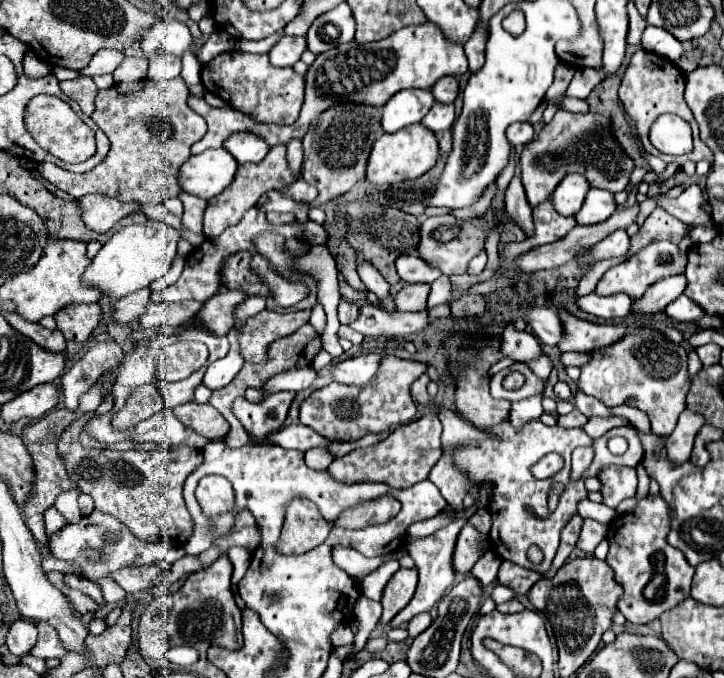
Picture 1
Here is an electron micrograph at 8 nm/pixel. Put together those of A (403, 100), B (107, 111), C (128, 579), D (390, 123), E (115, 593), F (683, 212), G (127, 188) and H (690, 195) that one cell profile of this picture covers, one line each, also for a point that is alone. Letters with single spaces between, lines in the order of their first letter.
A D
B G
C
E
F H

